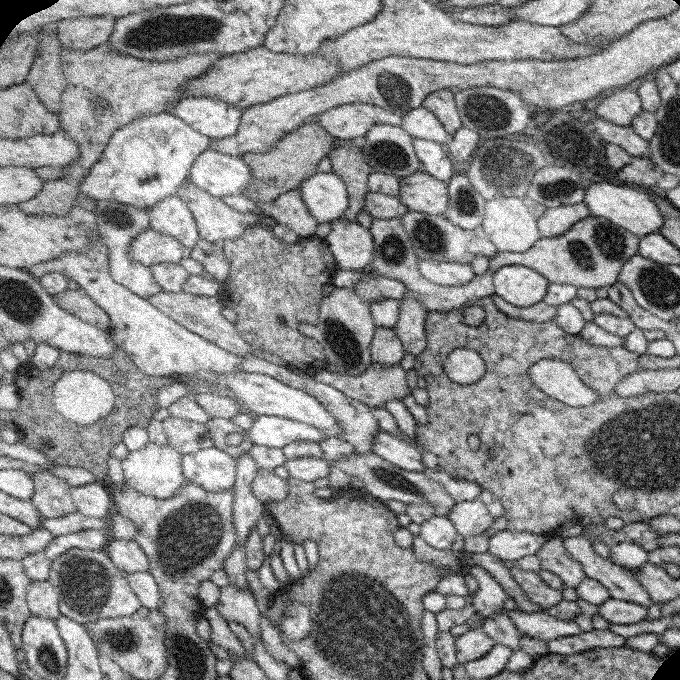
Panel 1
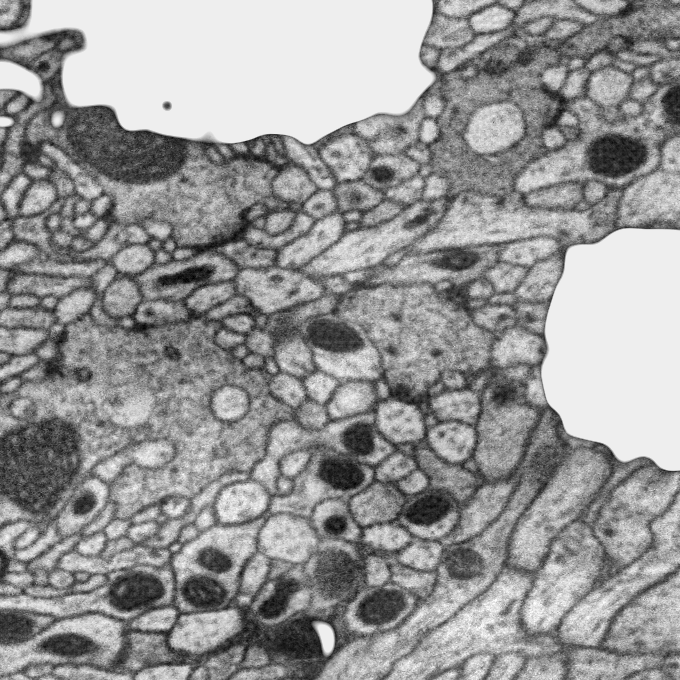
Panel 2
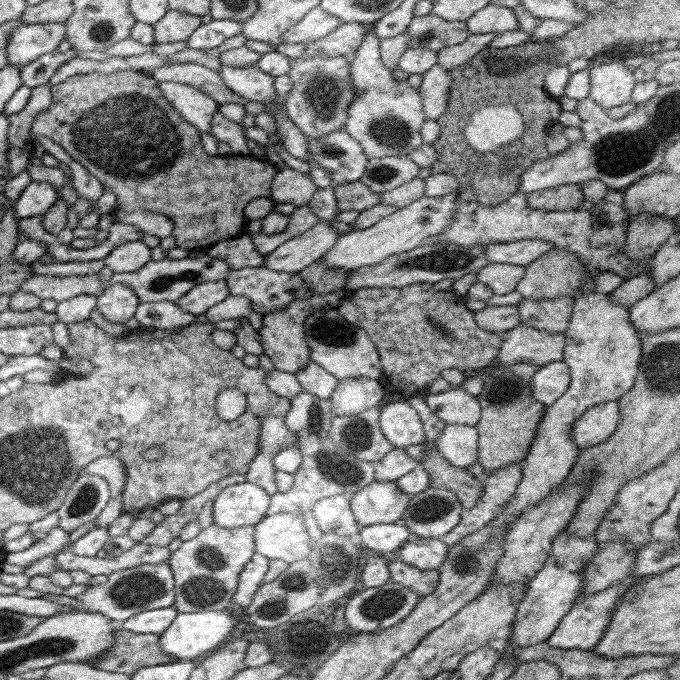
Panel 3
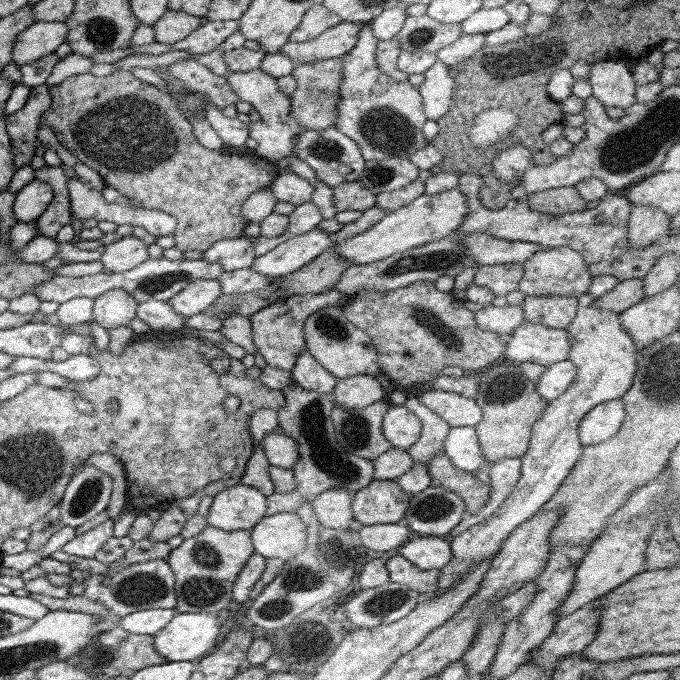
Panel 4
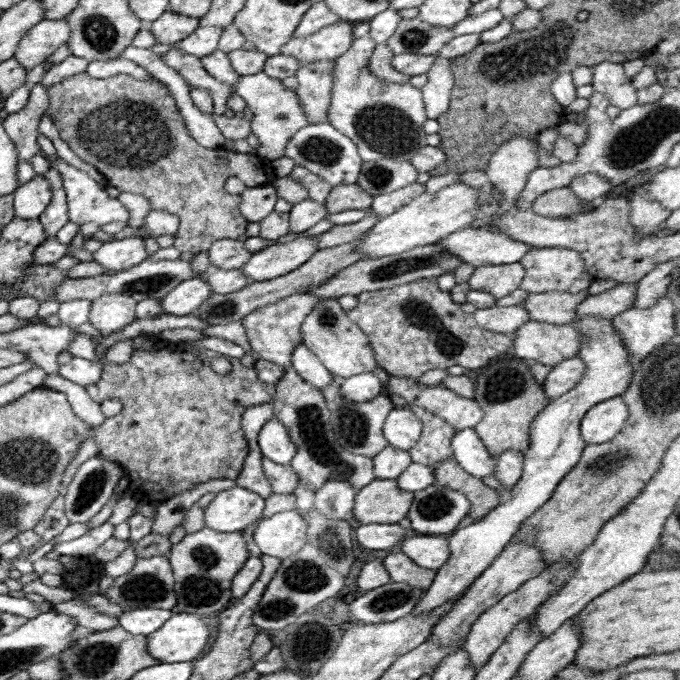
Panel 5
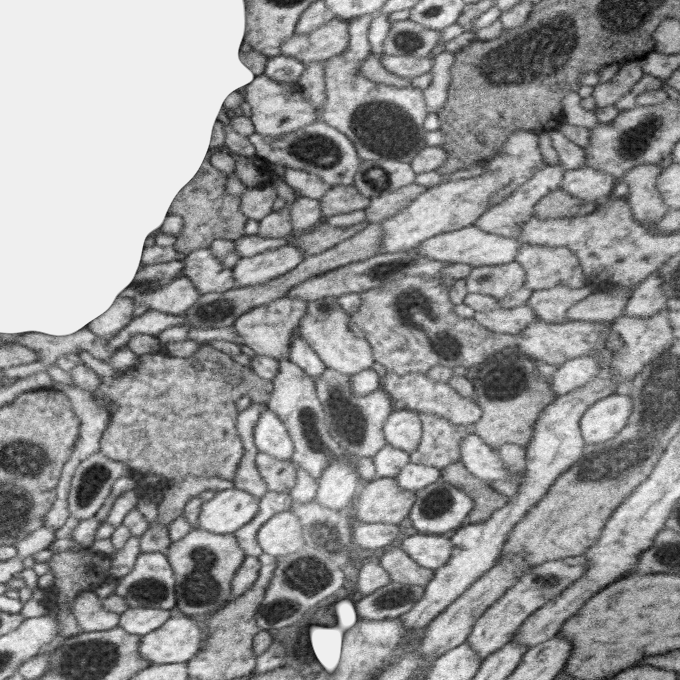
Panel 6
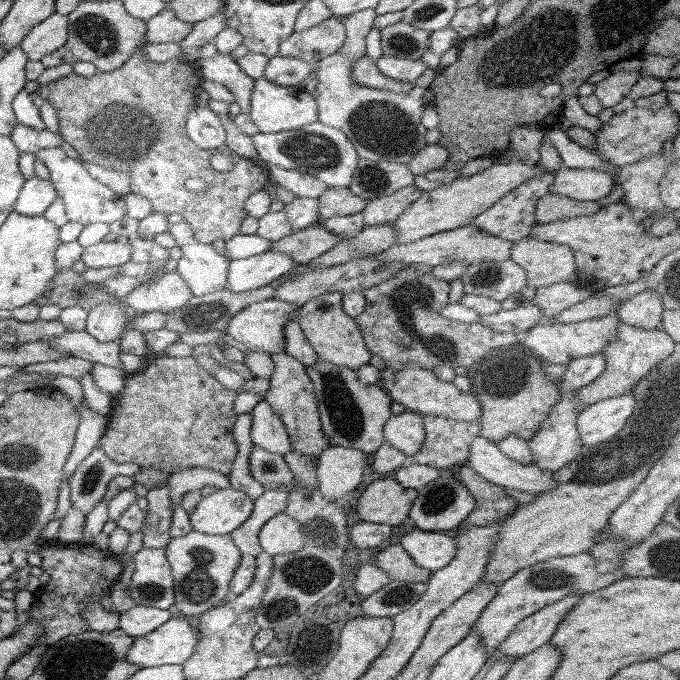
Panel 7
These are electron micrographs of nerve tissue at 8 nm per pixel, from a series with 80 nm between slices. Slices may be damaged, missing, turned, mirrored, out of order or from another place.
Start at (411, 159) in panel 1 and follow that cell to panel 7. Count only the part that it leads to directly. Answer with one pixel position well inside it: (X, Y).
(442, 506)

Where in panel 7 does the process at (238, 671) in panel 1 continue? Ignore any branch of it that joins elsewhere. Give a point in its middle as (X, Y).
(165, 27)

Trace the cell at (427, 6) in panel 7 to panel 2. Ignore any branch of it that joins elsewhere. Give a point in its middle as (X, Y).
(458, 5)

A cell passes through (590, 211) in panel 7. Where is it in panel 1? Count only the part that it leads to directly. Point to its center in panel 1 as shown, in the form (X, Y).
(77, 301)

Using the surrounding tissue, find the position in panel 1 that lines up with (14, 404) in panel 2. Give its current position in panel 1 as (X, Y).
(627, 507)

